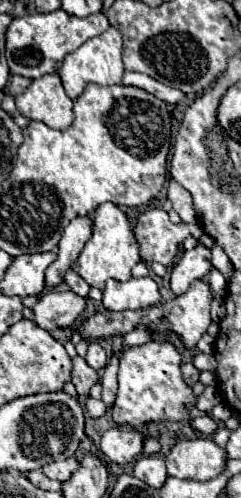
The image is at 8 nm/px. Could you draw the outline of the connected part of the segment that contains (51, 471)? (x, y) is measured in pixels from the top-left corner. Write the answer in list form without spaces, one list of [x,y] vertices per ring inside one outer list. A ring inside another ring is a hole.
[[[67,458],[67,460],[61,460],[61,462],[51,462],[51,464],[47,464],[47,466],[43,468],[43,474],[45,474],[47,478],[51,478],[51,480],[61,480],[61,482],[65,482],[65,480],[69,480],[69,478],[77,472],[77,466],[79,466],[79,462],[77,462],[75,458]]]

